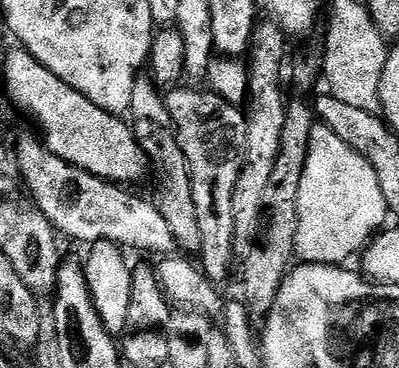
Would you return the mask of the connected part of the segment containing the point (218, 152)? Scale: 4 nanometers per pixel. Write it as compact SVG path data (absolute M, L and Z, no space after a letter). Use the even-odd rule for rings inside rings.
M178 85L173 89L167 90L164 98L168 113L174 122L174 131L178 135L179 147L183 150L190 169L192 201L195 202L196 216L199 218L198 226L200 227L201 240L203 242L200 254L200 260L202 260L200 267L207 282L214 286L222 287L228 279L230 266L236 262L234 254L233 197L235 196L237 181L240 179L242 166L246 159L248 125L241 106L230 103L211 89L197 91L194 88L197 86L182 86Z

